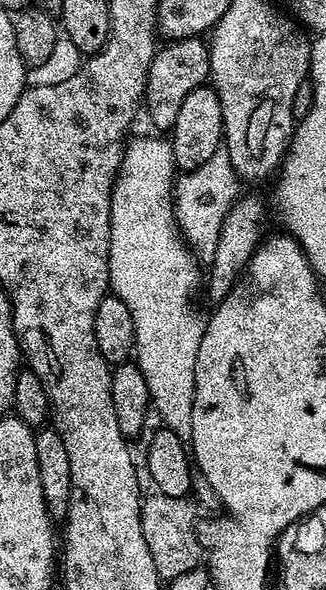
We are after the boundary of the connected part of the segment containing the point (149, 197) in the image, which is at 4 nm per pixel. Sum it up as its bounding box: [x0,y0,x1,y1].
[110,136,206,442]

